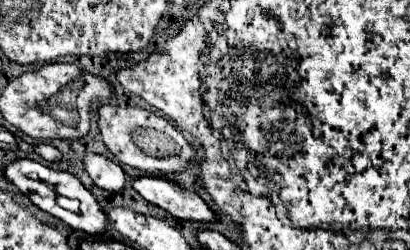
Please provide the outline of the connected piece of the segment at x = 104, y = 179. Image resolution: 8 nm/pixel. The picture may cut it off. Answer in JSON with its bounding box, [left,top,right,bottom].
[84,152,126,192]

